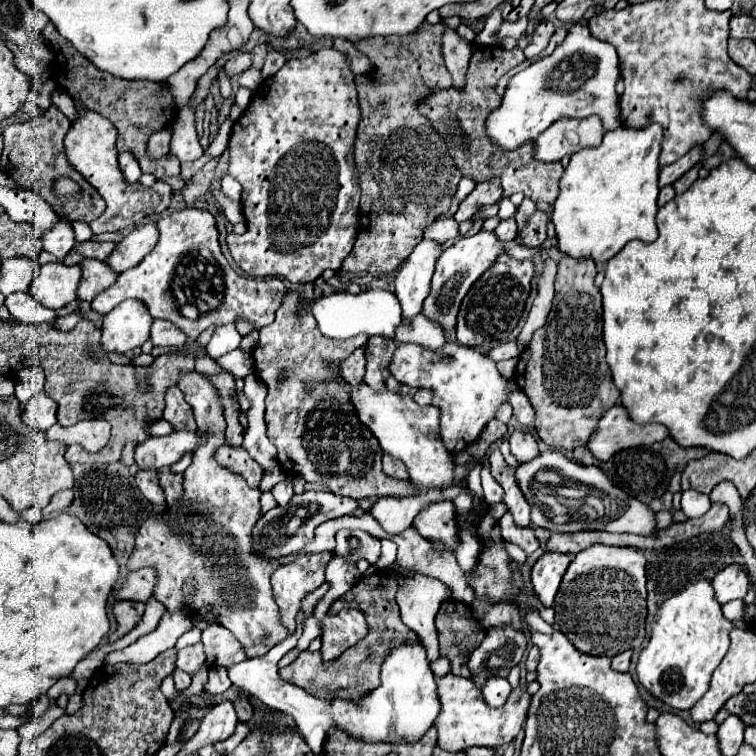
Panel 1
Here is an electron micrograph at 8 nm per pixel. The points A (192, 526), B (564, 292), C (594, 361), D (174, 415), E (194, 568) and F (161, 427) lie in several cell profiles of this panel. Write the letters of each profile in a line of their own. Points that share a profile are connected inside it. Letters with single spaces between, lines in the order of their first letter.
A E
B C
D
F

